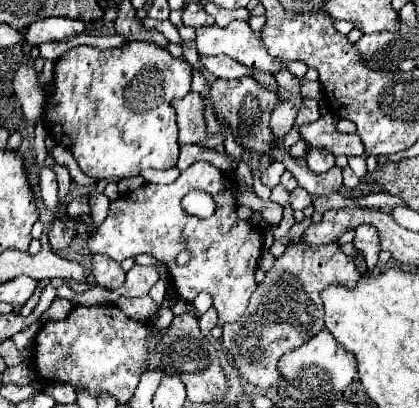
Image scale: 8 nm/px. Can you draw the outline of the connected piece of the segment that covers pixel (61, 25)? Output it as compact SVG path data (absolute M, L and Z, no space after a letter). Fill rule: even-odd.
M47 17L43 21L35 21L35 25L29 25L25 33L25 43L31 47L39 47L41 43L47 43L47 41L67 41L69 37L83 33L87 27L89 23L83 23L83 21Z

